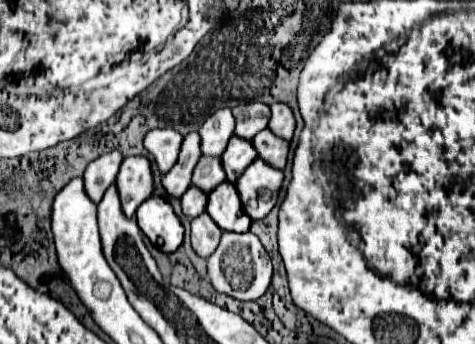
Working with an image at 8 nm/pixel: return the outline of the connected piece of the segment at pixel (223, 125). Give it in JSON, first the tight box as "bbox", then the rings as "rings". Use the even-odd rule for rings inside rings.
{"bbox":[200,107,234,155],"rings":[[[230,107],[216,109],[200,127],[202,137],[202,153],[204,155],[220,155],[224,153],[230,137],[234,135],[234,115]]]}

